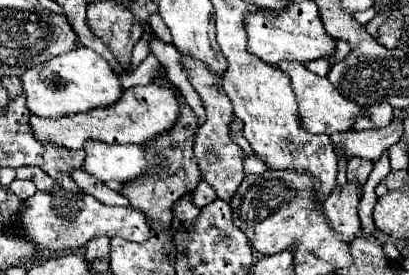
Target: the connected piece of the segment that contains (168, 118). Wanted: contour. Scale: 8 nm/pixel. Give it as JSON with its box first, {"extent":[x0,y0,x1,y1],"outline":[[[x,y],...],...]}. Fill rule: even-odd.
{"extent":[30,85,178,149],"outline":[[[140,85],[122,93],[122,97],[106,107],[92,109],[88,113],[64,115],[64,117],[38,117],[30,115],[32,135],[44,145],[56,145],[64,149],[82,149],[88,139],[100,139],[106,143],[126,145],[126,143],[144,143],[158,133],[164,133],[178,119],[178,97],[168,87],[160,85]]]}

